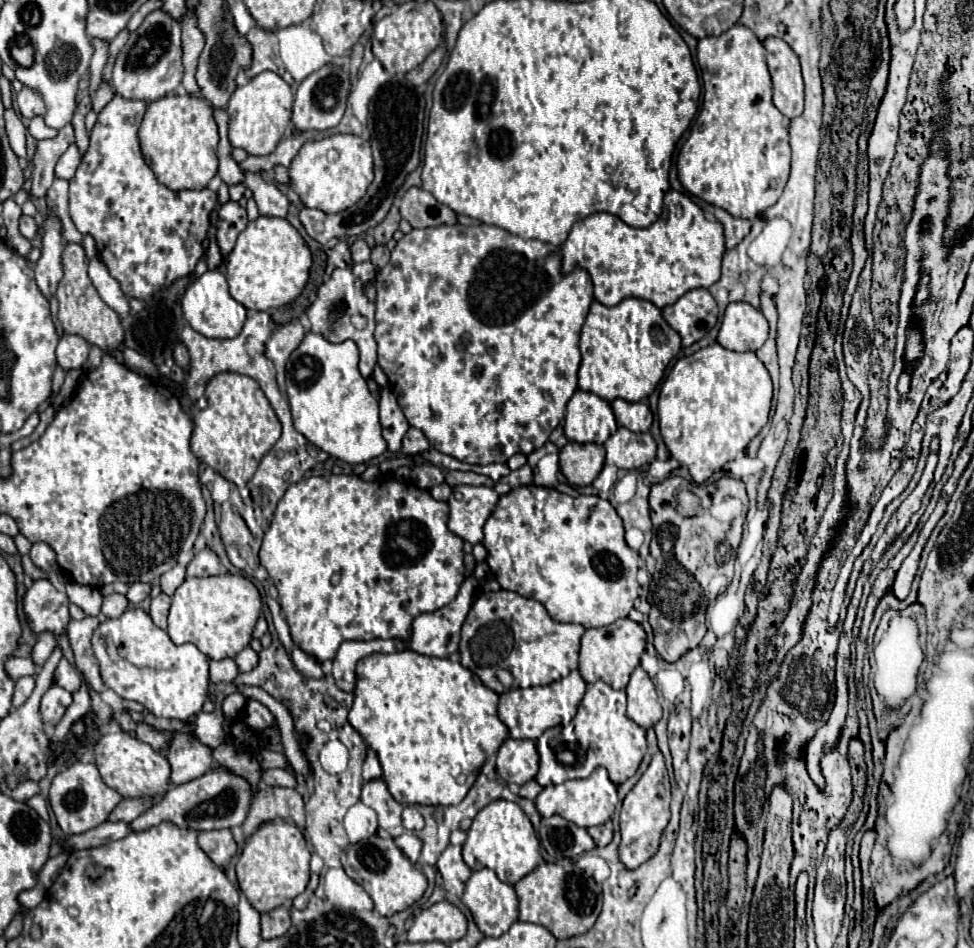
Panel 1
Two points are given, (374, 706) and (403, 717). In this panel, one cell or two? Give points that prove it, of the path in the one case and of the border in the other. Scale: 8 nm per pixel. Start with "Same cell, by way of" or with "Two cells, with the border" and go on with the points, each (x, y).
Same cell, by way of (388, 714)

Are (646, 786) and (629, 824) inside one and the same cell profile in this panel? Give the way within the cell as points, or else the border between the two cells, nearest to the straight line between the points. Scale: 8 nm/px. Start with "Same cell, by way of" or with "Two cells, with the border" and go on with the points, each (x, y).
Same cell, by way of (648, 812)

